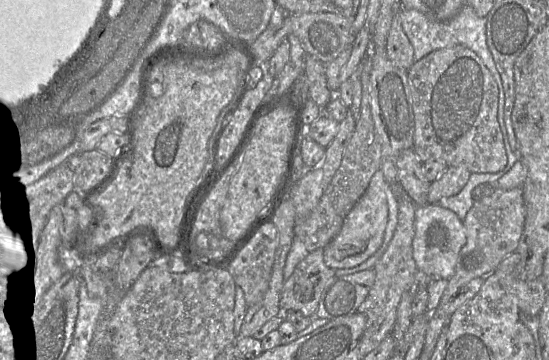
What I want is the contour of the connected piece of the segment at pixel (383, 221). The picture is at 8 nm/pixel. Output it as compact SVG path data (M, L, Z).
M377 170L366 191L345 218L339 234L324 248L324 260L328 267L343 269L358 266L379 249L388 223L388 189L391 189L391 185L386 181L383 172Z

